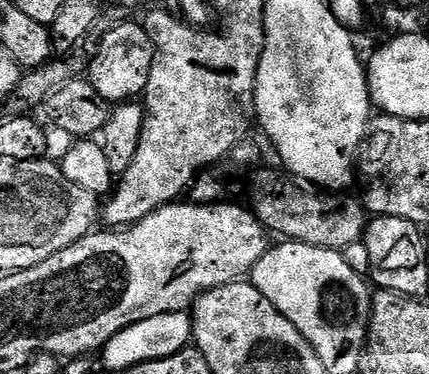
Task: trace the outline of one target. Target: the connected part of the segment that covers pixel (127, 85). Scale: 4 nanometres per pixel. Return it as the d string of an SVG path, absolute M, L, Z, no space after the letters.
M123 22L115 24L103 35L98 52L90 61L88 79L102 97L111 102L130 102L141 97L148 86L148 78L154 65L154 43L150 41L141 23Z

